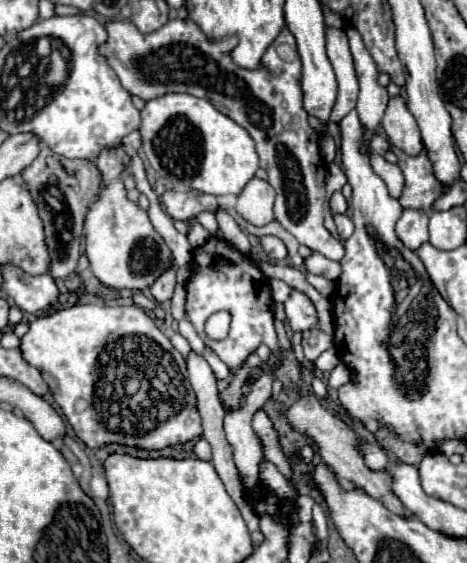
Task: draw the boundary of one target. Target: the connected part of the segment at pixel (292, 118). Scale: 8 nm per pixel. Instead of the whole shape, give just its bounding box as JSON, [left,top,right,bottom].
[98,20,344,260]

